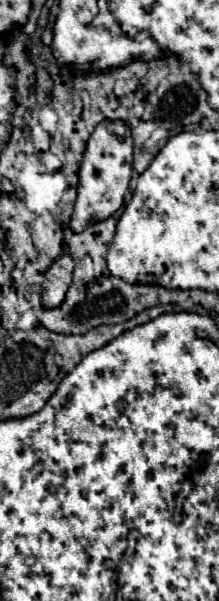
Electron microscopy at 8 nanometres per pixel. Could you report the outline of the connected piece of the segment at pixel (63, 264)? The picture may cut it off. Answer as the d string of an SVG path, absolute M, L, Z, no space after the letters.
M62 255L46 271L46 277L42 283L42 307L44 309L54 309L64 301L64 295L72 283L72 269L74 269L72 257Z

